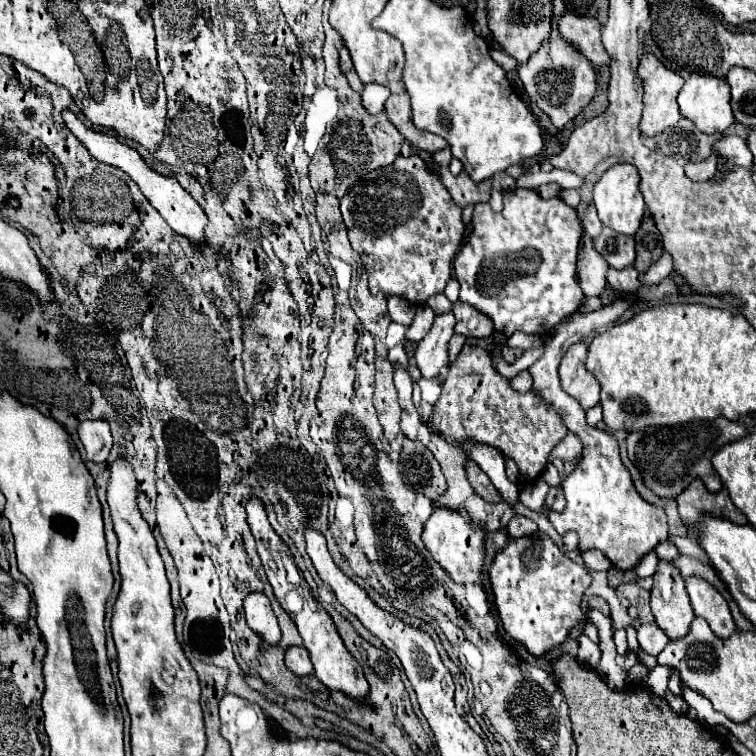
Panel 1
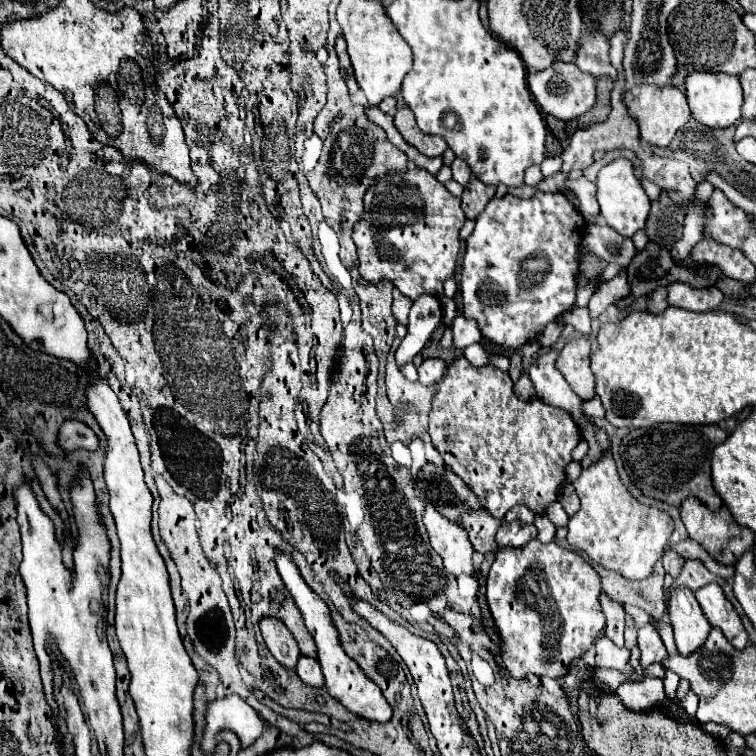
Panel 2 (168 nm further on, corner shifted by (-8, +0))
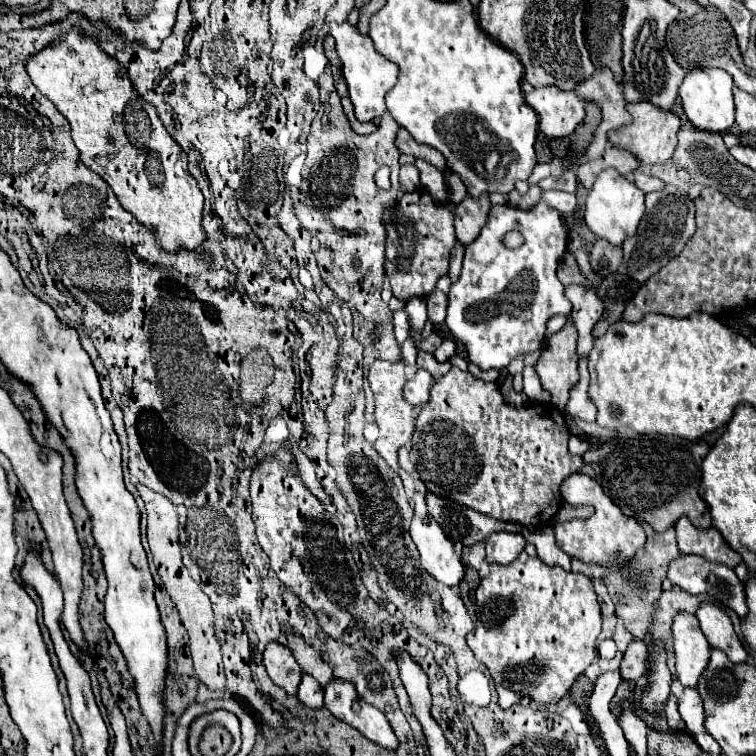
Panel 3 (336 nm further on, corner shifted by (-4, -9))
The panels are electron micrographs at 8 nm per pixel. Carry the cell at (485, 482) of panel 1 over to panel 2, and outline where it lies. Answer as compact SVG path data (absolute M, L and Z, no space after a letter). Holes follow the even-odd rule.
M464 356L448 366L438 384L430 410L428 434L446 466L466 482L466 486L484 502L484 508L496 518L504 518L516 504L526 504L534 514L542 514L548 504L556 500L558 488L564 482L564 468L572 460L570 454L580 442L580 428L568 412L552 408L538 398L528 402L520 400L512 390L508 372L494 366L474 368Z

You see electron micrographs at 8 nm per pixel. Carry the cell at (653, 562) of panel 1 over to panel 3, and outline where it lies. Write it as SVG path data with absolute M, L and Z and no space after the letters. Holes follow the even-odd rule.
M680 555L676 561L670 563L668 567L668 579L682 587L684 591L692 593L692 595L700 595L700 593L706 593L714 599L718 599L722 605L730 607L732 611L736 611L736 615L740 619L746 619L748 615L748 605L746 605L746 593L744 593L744 583L736 577L736 573L726 567L726 565L720 565L720 563L712 563L708 561L706 557L702 555Z

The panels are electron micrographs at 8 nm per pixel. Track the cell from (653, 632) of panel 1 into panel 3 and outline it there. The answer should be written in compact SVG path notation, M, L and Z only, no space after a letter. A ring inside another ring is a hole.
M632 641L628 649L624 651L624 659L620 663L620 675L624 681L638 681L646 675L648 667L644 663L646 659L646 643L644 641Z

